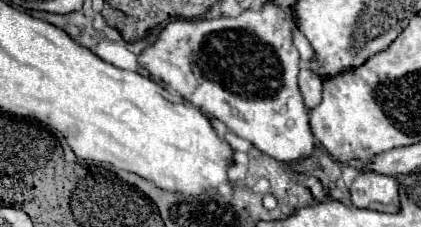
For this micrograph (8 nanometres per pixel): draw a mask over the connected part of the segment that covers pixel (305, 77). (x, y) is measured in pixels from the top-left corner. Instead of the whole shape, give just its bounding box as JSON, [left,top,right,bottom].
[298,67,322,109]

